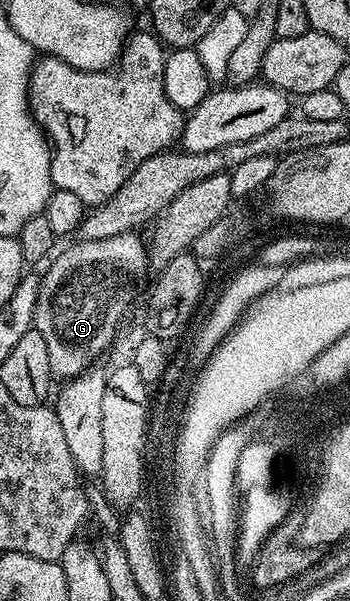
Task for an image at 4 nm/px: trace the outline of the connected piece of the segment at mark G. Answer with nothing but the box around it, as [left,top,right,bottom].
[33,232,144,379]

